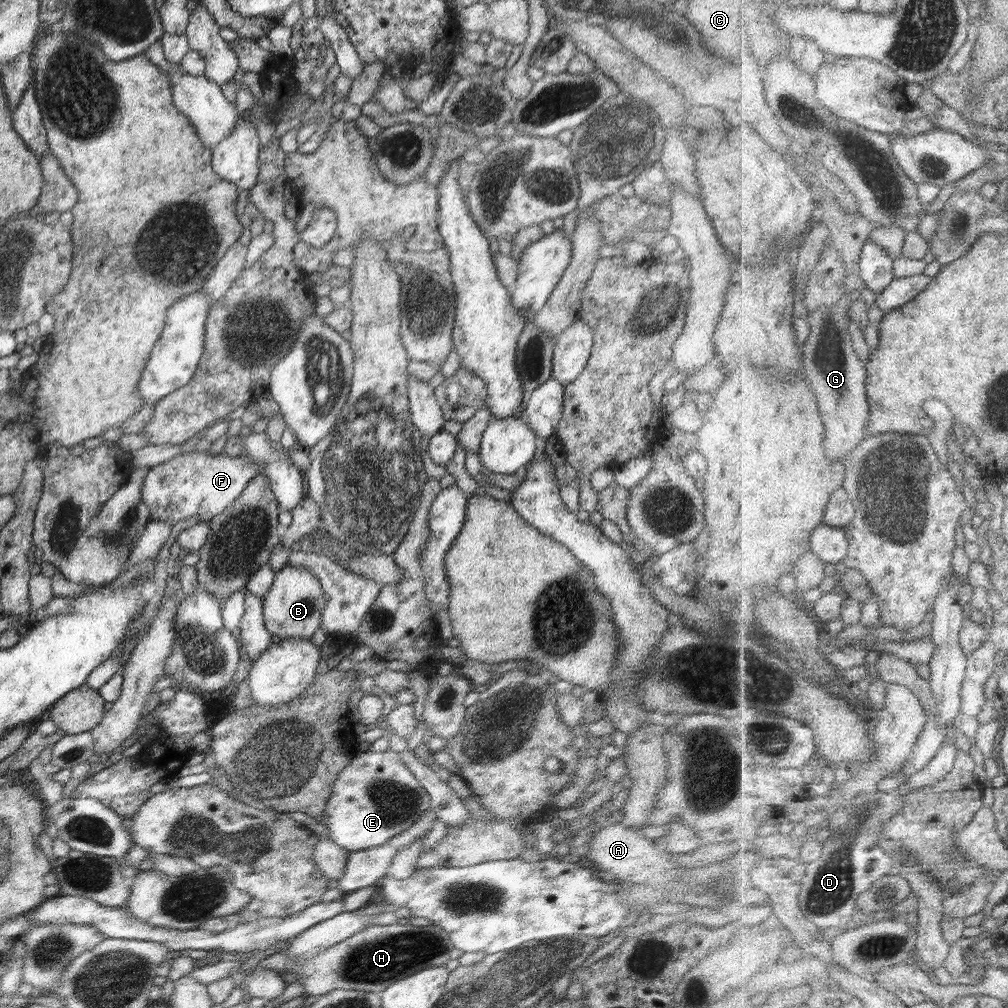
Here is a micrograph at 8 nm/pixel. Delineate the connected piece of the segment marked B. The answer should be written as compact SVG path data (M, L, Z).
M284 566L275 573L270 592L262 598L265 627L282 638L304 638L311 640L312 635L321 627L320 617L326 605L324 592L318 576L304 566Z

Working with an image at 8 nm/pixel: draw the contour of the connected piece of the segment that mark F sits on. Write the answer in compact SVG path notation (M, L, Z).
M192 450L151 467L142 481L142 500L148 505L151 520L173 525L196 515L197 520L209 521L227 509L260 471L262 466L248 456L214 455Z

